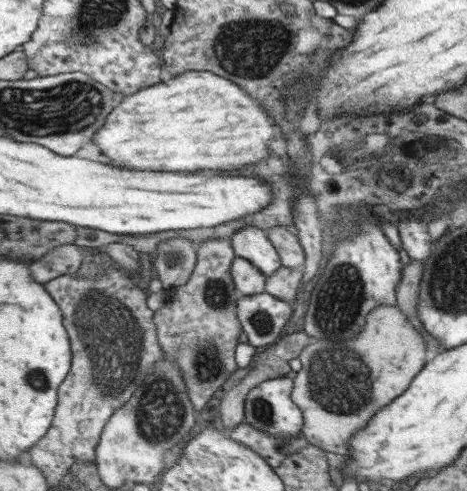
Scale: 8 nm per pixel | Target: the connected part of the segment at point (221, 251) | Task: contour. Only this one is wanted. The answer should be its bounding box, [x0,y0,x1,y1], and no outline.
[155,239,244,409]

